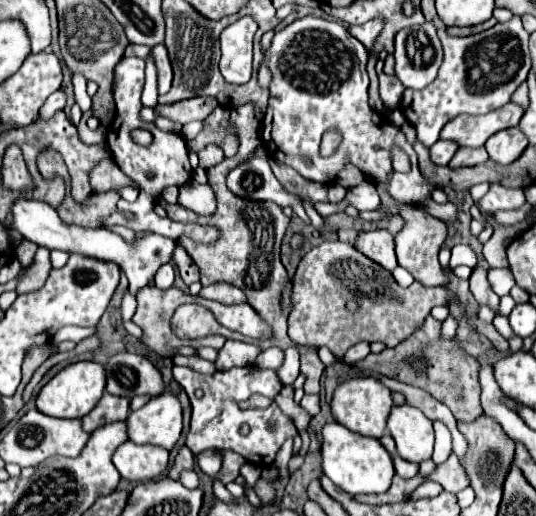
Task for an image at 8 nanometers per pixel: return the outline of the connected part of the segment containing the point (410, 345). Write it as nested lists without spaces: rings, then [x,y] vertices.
[[[428,316],[424,326],[420,330],[416,330],[408,340],[400,342],[396,348],[386,348],[380,354],[368,354],[364,360],[356,362],[354,368],[364,370],[368,374],[388,376],[398,382],[422,388],[424,392],[428,392],[430,396],[434,396],[436,400],[446,404],[452,410],[456,420],[474,422],[482,414],[482,406],[480,406],[482,388],[478,382],[480,365],[476,358],[468,356],[462,350],[462,346],[458,344],[456,338],[450,342],[440,340],[438,338],[440,326],[442,324],[438,320]]]

